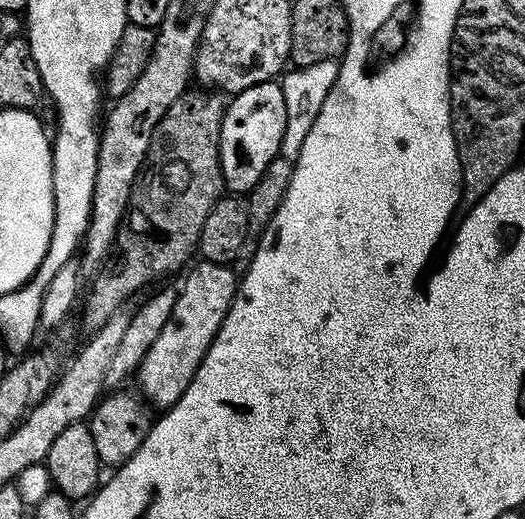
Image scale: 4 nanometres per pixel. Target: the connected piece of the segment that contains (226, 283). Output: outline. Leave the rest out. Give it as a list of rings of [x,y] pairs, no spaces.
[[[200,261],[199,266],[190,267],[191,275],[183,282],[183,287],[178,287],[175,307],[171,313],[171,318],[165,324],[165,328],[159,330],[157,340],[152,344],[147,357],[143,359],[141,369],[138,371],[137,378],[143,381],[143,386],[147,389],[146,397],[152,403],[163,402],[170,404],[175,402],[183,395],[183,388],[193,380],[193,376],[199,367],[199,361],[205,356],[209,344],[215,338],[215,333],[221,328],[221,324],[227,315],[227,309],[235,299],[237,293],[237,274],[231,266],[222,266],[212,262]]]

